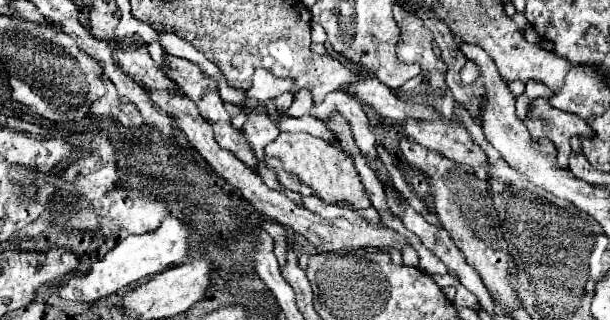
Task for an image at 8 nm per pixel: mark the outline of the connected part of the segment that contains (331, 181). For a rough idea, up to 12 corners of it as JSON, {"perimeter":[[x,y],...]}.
{"perimeter":[[279,133],[265,147],[317,197],[371,207],[339,141]]}

